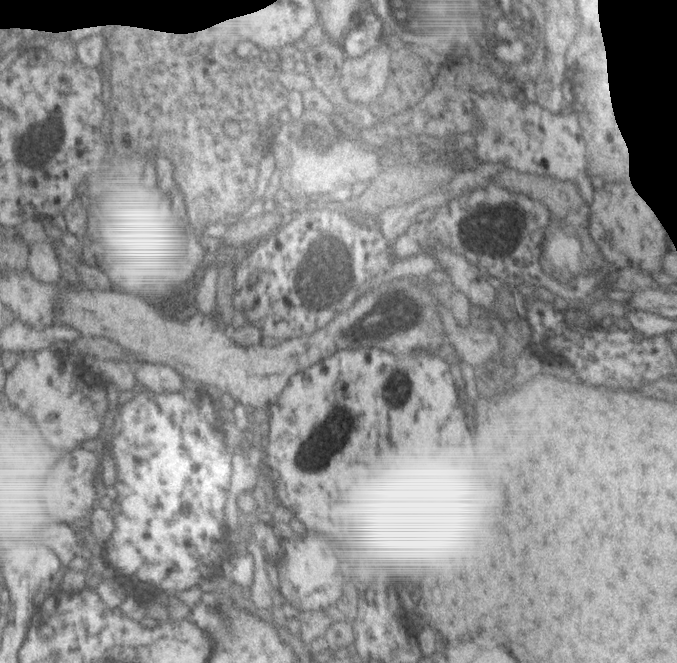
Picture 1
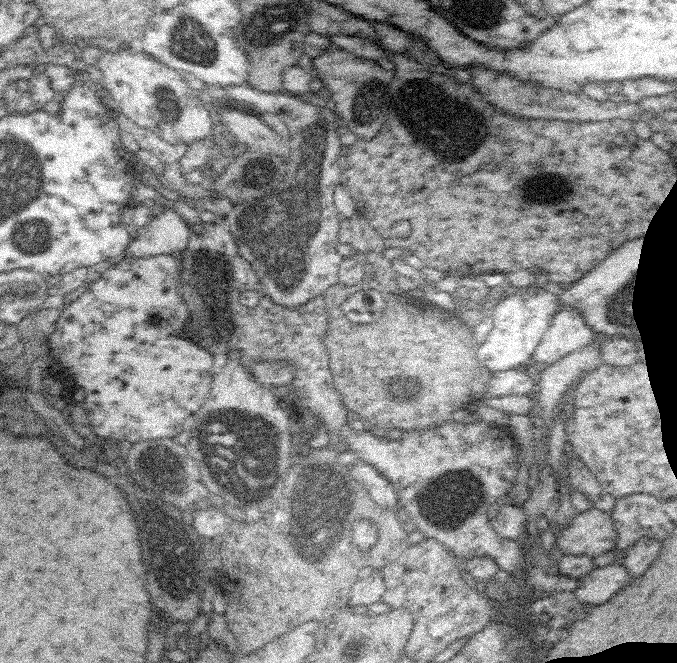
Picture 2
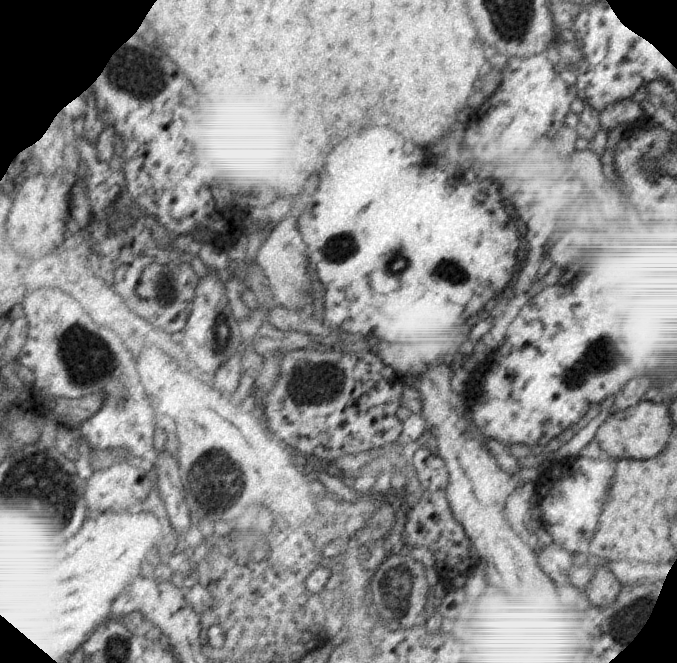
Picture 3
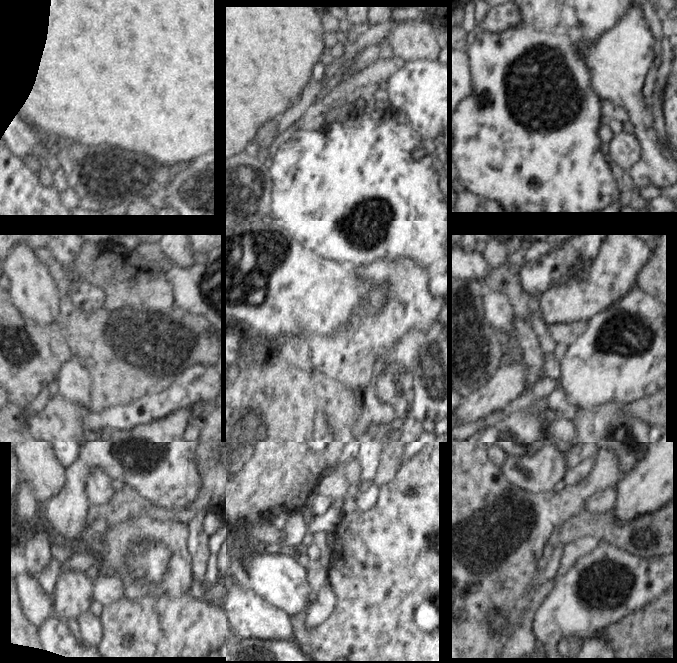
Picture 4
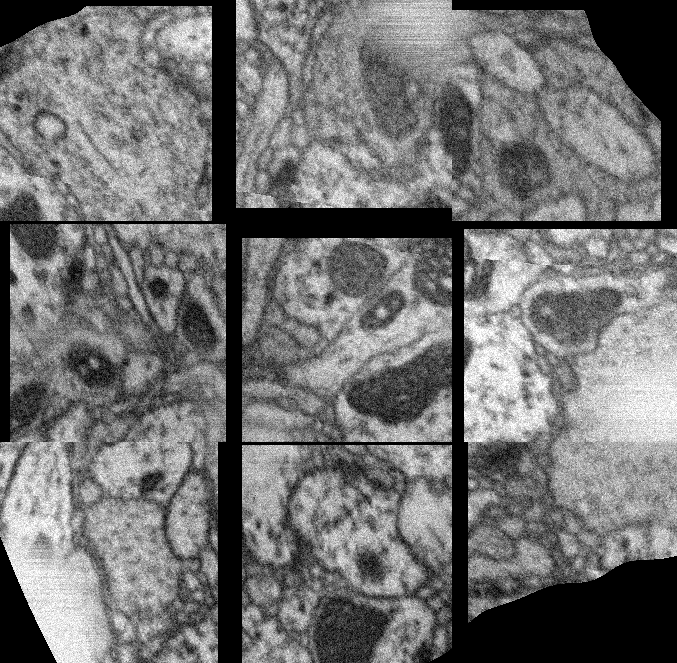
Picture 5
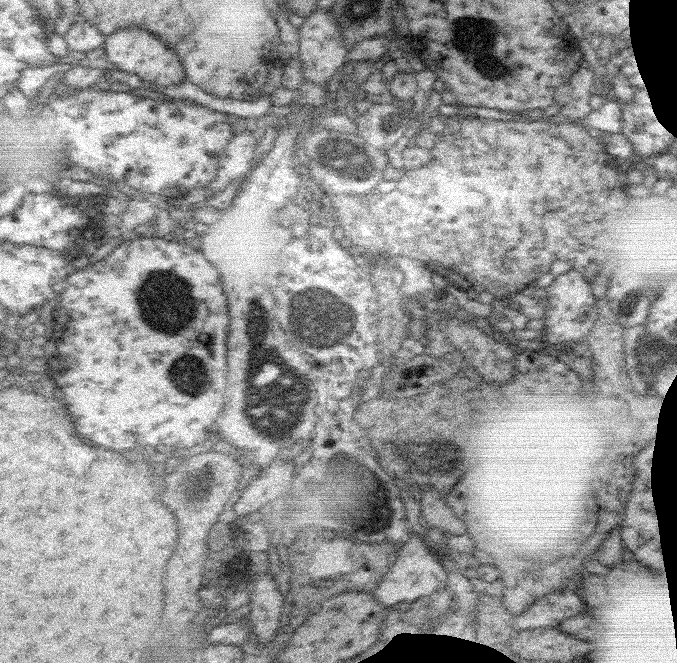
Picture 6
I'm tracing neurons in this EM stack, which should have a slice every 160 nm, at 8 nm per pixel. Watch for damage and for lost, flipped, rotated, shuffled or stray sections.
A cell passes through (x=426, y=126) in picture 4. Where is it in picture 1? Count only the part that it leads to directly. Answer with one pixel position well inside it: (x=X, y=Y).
(x=311, y=575)

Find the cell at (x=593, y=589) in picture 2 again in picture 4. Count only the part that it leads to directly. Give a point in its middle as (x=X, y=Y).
(x=36, y=605)

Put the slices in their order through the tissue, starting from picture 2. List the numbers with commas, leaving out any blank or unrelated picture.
2, 4, 5, 6, 1, 3

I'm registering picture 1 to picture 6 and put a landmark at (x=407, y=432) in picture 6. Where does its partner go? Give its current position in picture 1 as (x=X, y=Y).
(x=431, y=174)

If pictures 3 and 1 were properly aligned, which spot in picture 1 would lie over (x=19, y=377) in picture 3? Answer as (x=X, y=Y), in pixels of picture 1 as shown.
(x=522, y=67)

